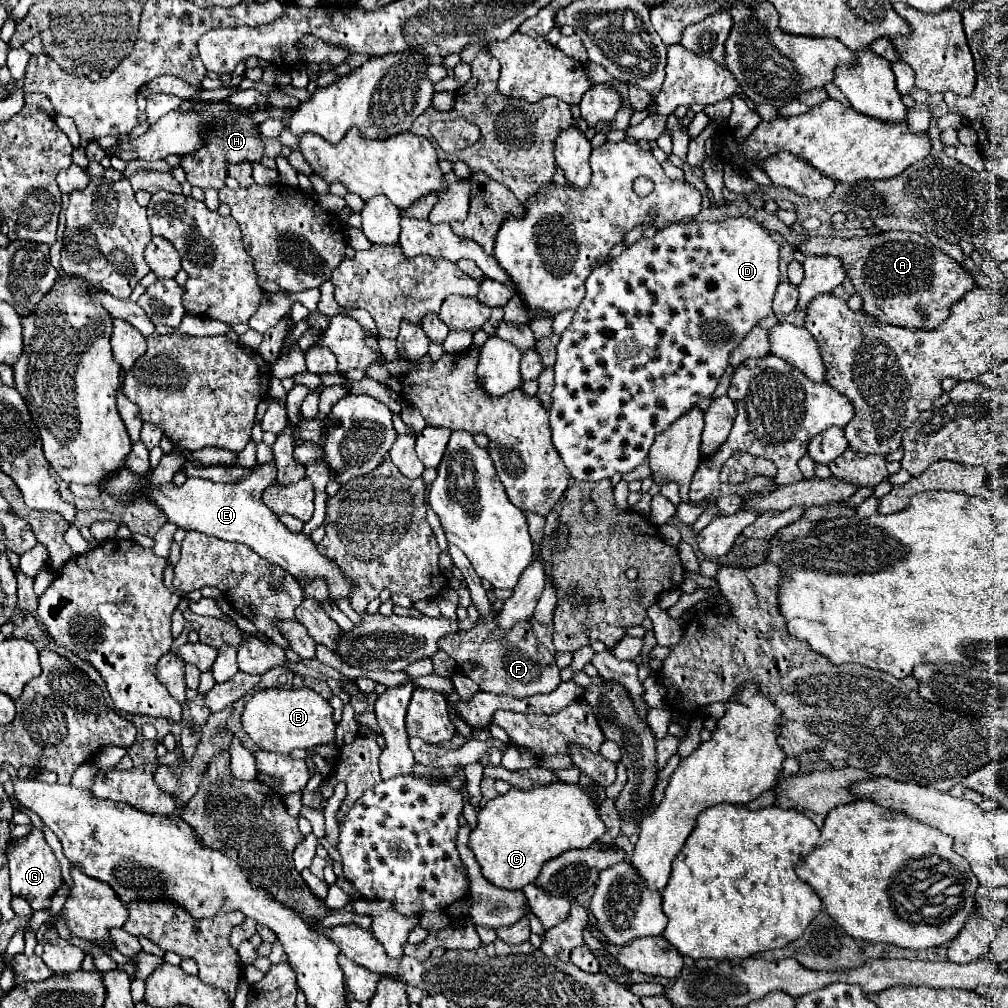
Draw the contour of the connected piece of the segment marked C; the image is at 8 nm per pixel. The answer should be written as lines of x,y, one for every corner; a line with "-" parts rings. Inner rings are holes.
557,782
531,790
511,788
507,794
489,800
477,812
477,826
471,830
469,848
491,884
505,890
523,890
525,884
537,880
545,862
567,850
591,846
603,832
605,824
589,794
579,784

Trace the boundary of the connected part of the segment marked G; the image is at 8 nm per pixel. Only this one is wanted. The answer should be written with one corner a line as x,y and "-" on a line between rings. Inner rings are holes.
33,828
29,836
9,840
9,868
11,868
11,892
13,896
25,898
33,910
45,910
51,906
51,898
57,888
63,884
59,862
45,842
45,836
39,828

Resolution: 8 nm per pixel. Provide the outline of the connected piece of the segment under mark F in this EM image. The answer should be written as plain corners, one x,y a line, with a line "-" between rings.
449,544
449,554
465,578
465,584
471,592
471,600
481,616
481,622
477,626
473,626
469,632
448,634
439,640
437,642
439,650
447,652
447,656
453,658
459,668
463,664
473,664
475,668
465,670
465,676
471,678
483,692
505,694
505,696
513,696
513,698
525,698
525,696
533,696
533,694
553,692
561,684
559,668
555,664
555,656
533,634
531,622
521,620
521,624
513,626
509,632
501,632
501,628
497,628
497,612
491,608
487,592
481,586
481,578
477,576
477,572
473,572
467,556
453,544

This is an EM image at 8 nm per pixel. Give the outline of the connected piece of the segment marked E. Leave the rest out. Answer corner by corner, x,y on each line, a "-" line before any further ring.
271,460
271,462
251,470
251,474
247,478
243,478
241,482
217,484
211,480
201,480
201,478
187,478
187,482
183,486
149,484
147,494
157,506
163,508
163,512
167,514
167,520
175,522
179,528
197,530
197,532
217,536
217,538
229,540
229,542
247,544
261,558
267,558
269,562
279,564
297,580
305,578
311,582
321,574
327,578
329,598
347,598
353,584
339,572
337,564
323,558
309,536
305,536
301,532
299,534
289,532
279,522
279,518
263,504
261,494
269,484
275,482
275,474
277,474
277,466
275,466
275,460

